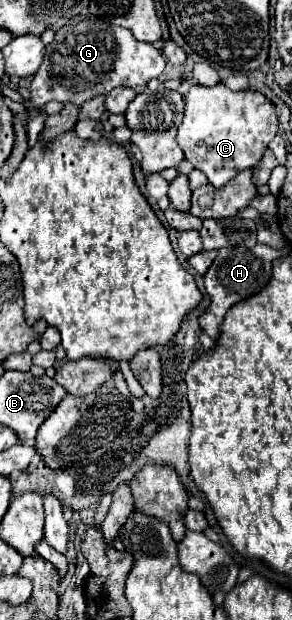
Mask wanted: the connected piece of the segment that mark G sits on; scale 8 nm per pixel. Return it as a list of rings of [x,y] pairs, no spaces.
[[[95,18],[85,24],[65,24],[55,32],[53,42],[45,50],[43,64],[31,80],[31,106],[41,110],[47,102],[71,102],[83,106],[89,98],[109,94],[117,86],[143,92],[151,78],[159,78],[165,70],[163,54],[153,46],[139,42],[131,36],[131,30],[95,24]]]

